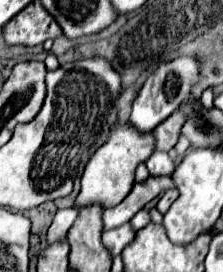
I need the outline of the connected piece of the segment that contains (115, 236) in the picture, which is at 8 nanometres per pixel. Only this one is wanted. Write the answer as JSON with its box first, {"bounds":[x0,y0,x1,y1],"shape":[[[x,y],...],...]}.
{"bounds":[103,224,135,254],"shape":[[[123,224],[119,228],[113,230],[105,230],[103,232],[103,246],[113,254],[121,254],[121,250],[135,238],[135,230],[131,228],[131,224]]]}

